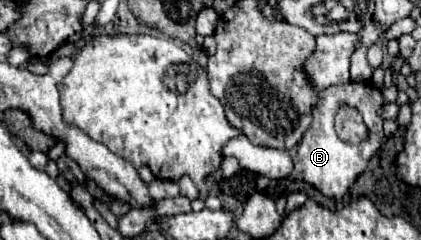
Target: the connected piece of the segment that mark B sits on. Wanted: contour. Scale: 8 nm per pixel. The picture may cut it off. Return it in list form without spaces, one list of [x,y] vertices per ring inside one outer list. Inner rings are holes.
[[[348,82],[340,86],[328,86],[318,92],[318,104],[312,108],[312,124],[304,132],[302,142],[298,144],[298,158],[294,158],[294,170],[292,178],[304,180],[318,188],[324,196],[342,200],[342,196],[348,192],[348,188],[356,182],[356,178],[366,170],[372,156],[378,154],[378,150],[384,144],[384,132],[382,132],[382,118],[378,114],[378,108],[384,104],[382,92],[374,88],[372,84],[360,84],[360,82]],[[342,104],[354,106],[362,116],[370,130],[370,138],[358,146],[342,142],[334,132],[334,116],[340,110]]]

